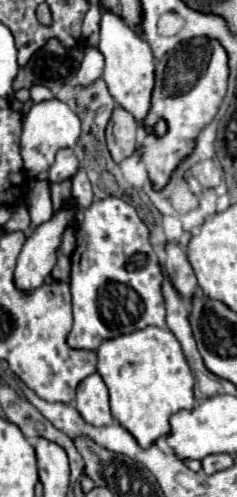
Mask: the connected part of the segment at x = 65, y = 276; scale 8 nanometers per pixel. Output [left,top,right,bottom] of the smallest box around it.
[52,249,70,281]

